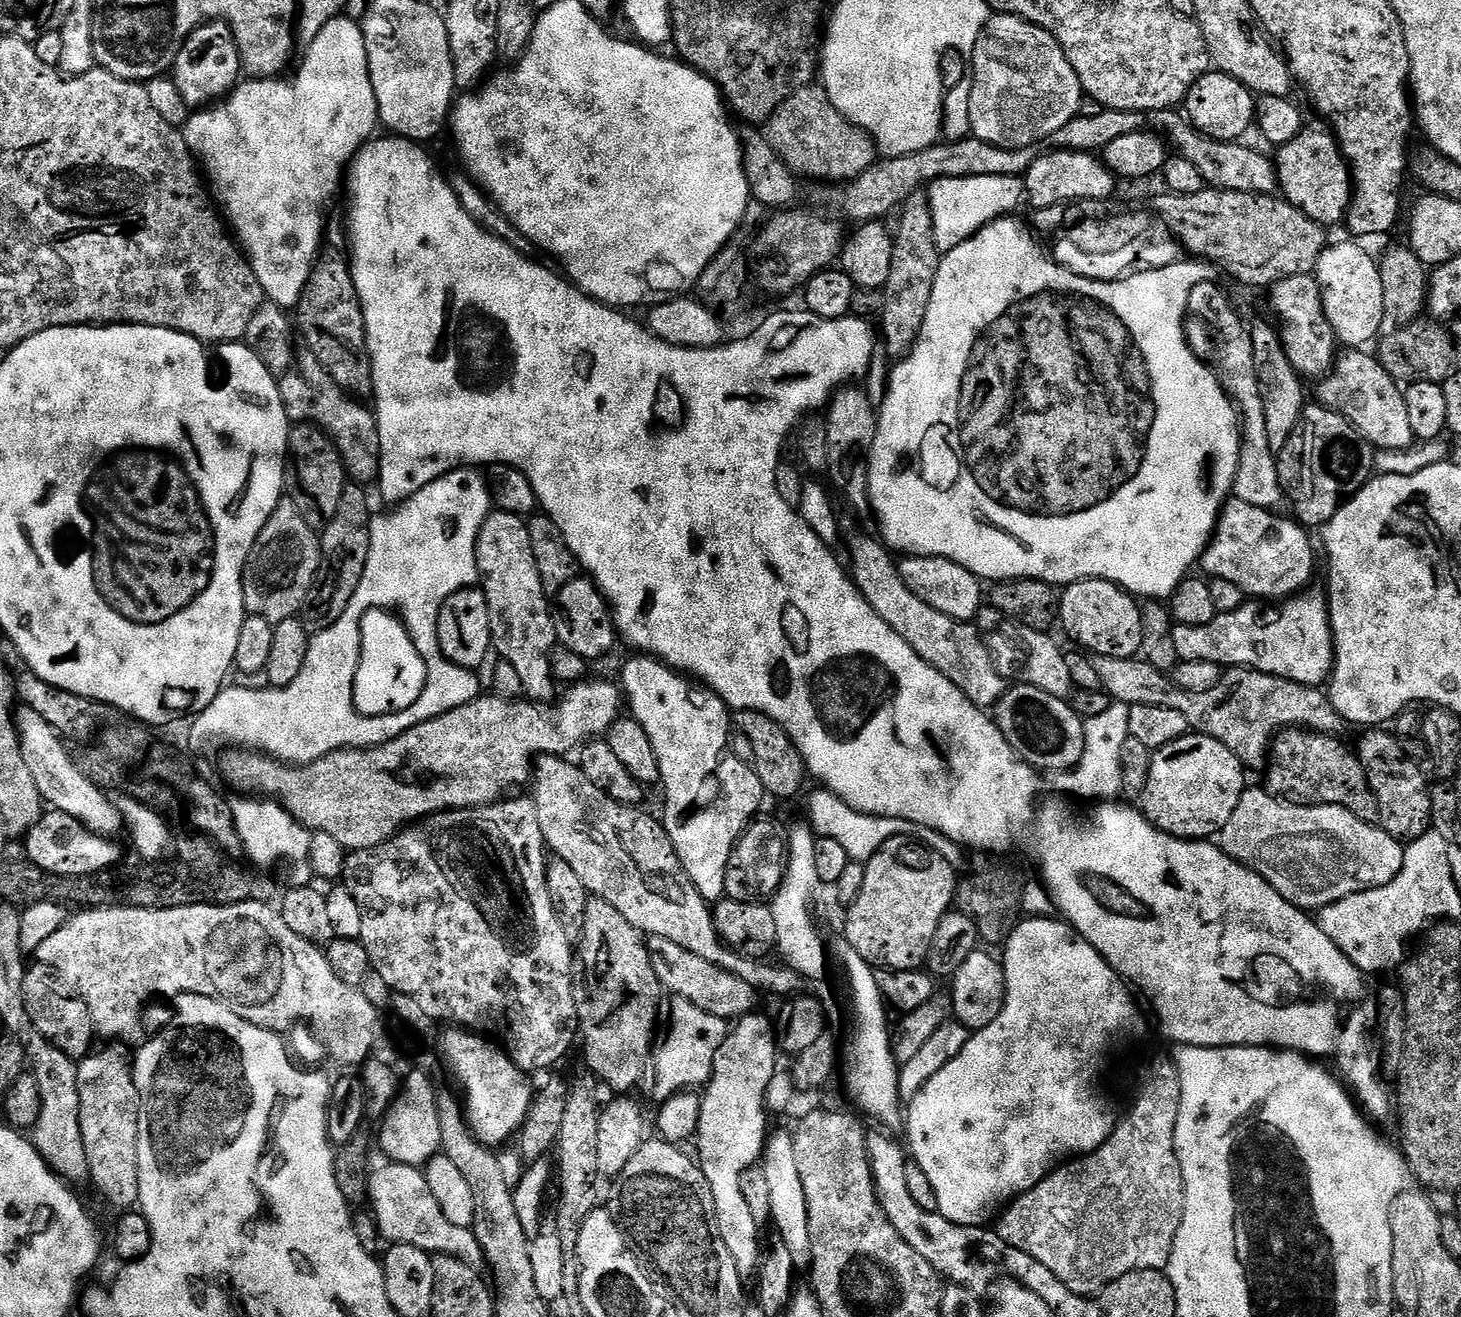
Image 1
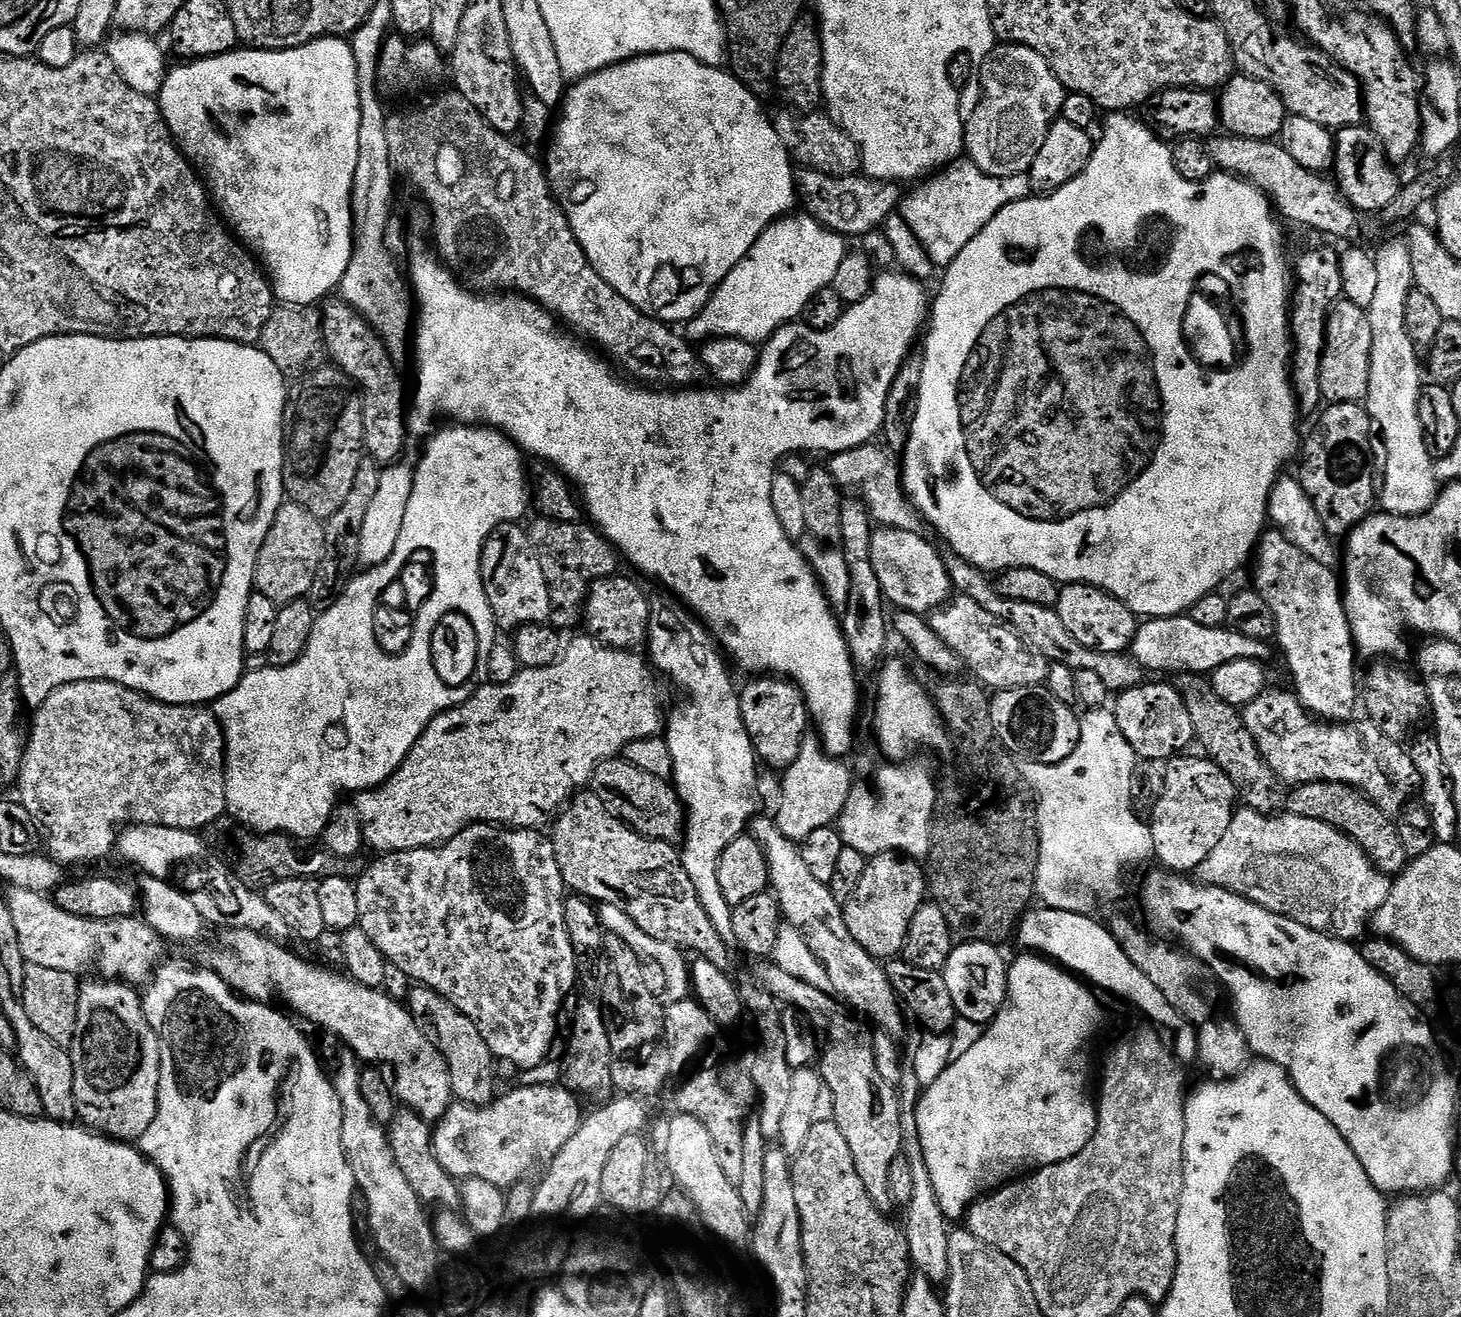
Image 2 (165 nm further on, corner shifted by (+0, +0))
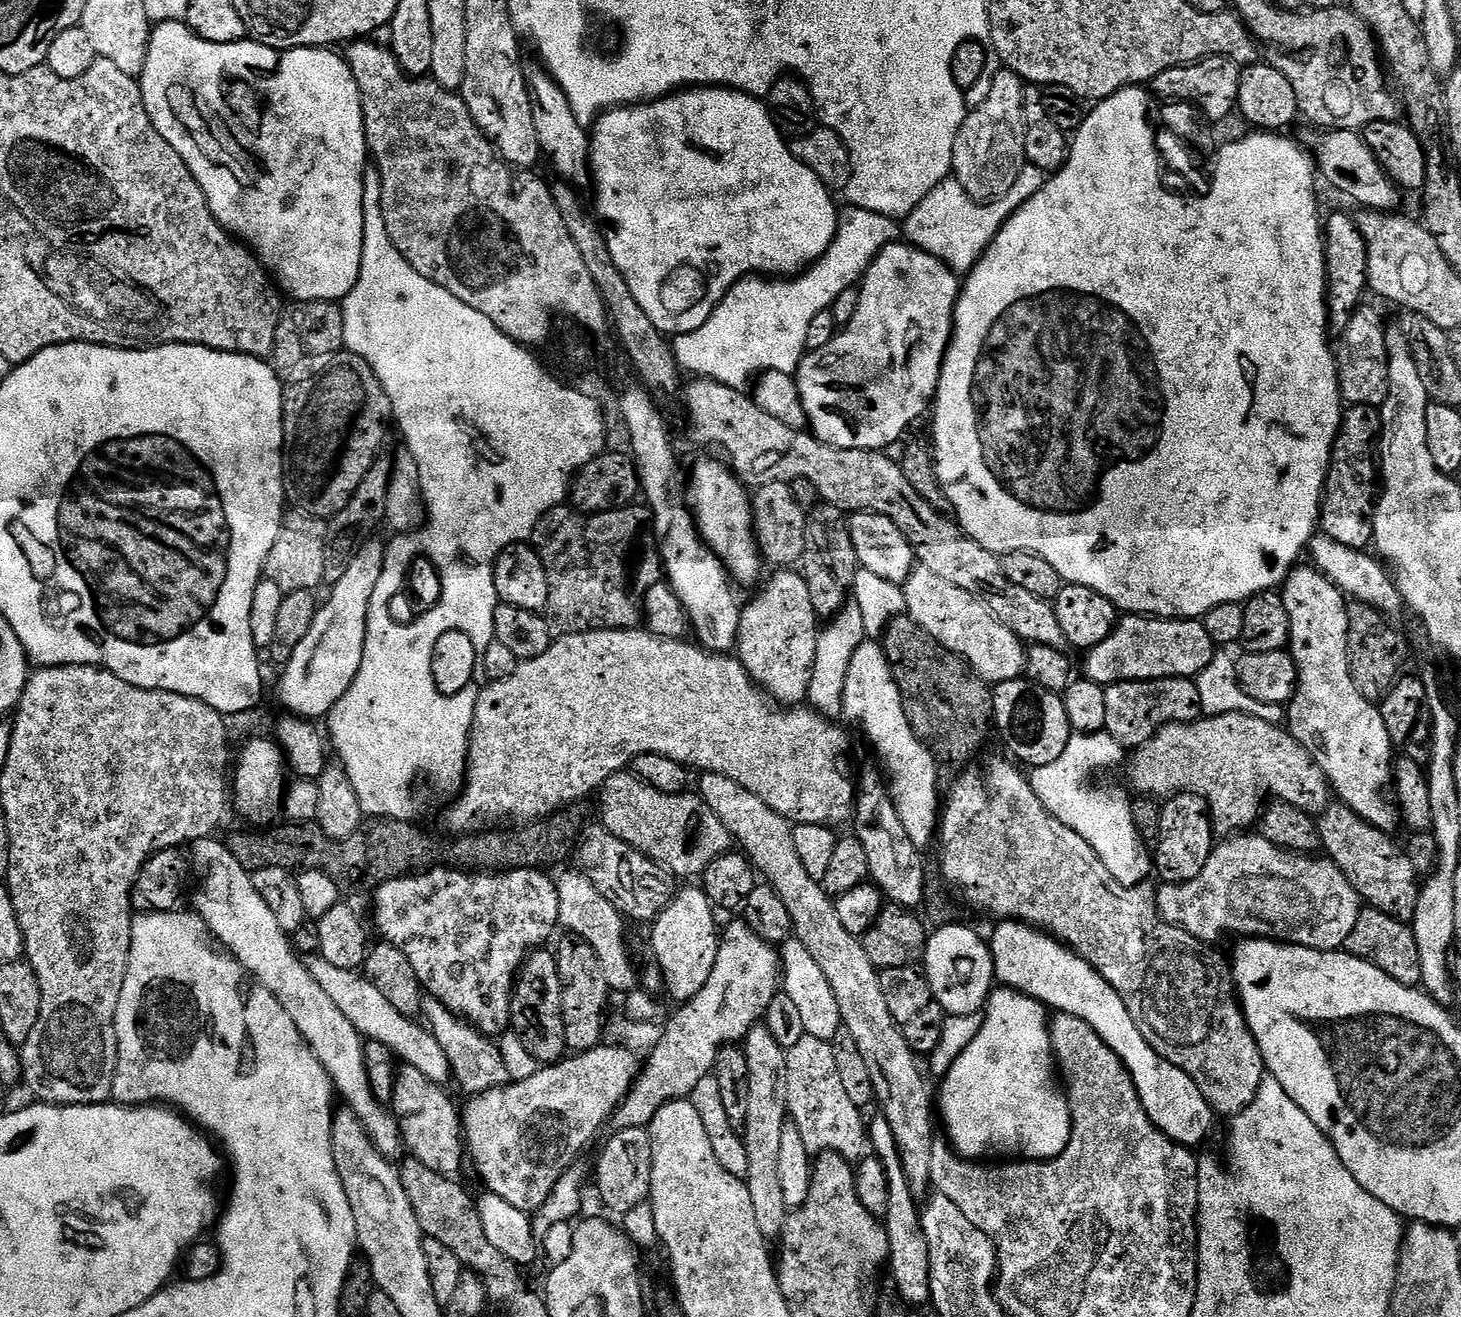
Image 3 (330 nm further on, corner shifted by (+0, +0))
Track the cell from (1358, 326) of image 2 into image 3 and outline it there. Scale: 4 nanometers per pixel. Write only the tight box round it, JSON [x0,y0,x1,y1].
[1334,306,1390,408]

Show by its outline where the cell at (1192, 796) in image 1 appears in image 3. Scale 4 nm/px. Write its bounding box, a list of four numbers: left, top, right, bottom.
[1154,792,1214,884]

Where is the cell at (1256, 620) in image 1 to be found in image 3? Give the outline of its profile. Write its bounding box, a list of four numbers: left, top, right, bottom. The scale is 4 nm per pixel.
[1083,614,1214,684]

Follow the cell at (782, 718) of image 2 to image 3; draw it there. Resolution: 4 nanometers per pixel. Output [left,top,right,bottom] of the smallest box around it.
[734,571,819,706]

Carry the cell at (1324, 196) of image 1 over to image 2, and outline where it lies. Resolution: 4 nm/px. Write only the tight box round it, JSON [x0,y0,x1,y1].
[1334,124,1402,214]

